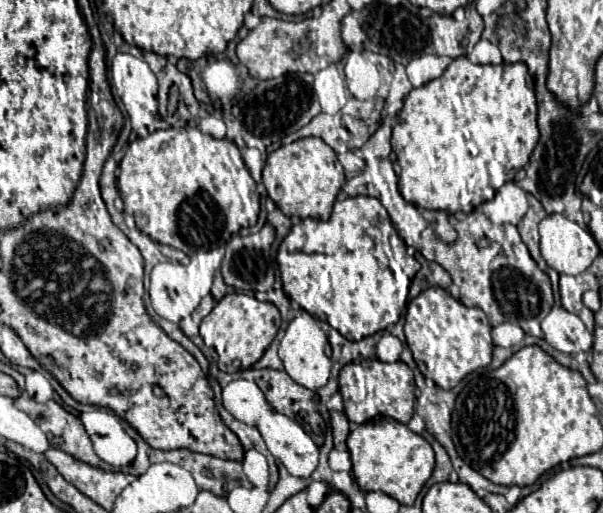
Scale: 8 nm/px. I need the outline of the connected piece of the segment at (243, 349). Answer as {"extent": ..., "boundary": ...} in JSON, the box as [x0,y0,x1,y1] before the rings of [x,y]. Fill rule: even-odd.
{"extent":[200,294,282,372],"boundary":[[[226,294],[212,312],[200,324],[200,336],[204,344],[214,348],[218,354],[218,368],[222,372],[236,372],[242,368],[252,368],[266,348],[272,344],[278,326],[282,324],[280,312],[270,302],[260,302],[246,294]]]}

